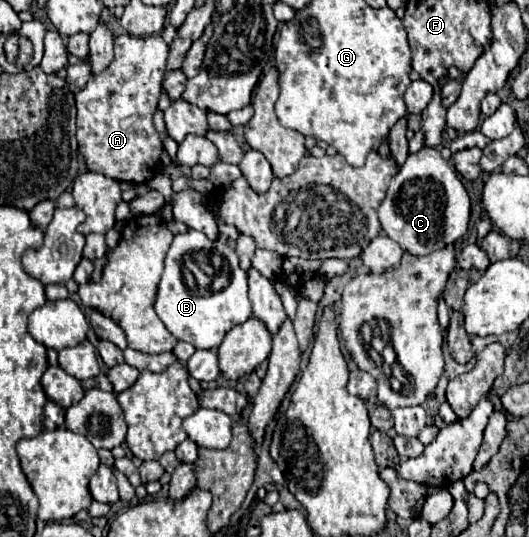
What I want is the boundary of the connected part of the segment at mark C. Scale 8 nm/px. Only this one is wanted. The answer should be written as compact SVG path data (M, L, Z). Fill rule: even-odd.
M421 148L391 178L387 196L379 206L379 222L387 236L405 252L423 256L443 248L447 242L457 242L467 232L469 194L455 170L435 148Z

